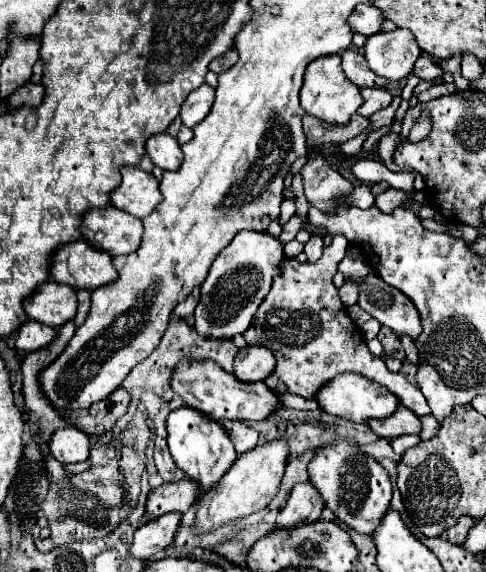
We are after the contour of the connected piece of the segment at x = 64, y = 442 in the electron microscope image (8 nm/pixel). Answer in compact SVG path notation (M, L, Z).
M65 426L51 436L49 452L61 464L85 462L89 456L89 436L75 426Z

